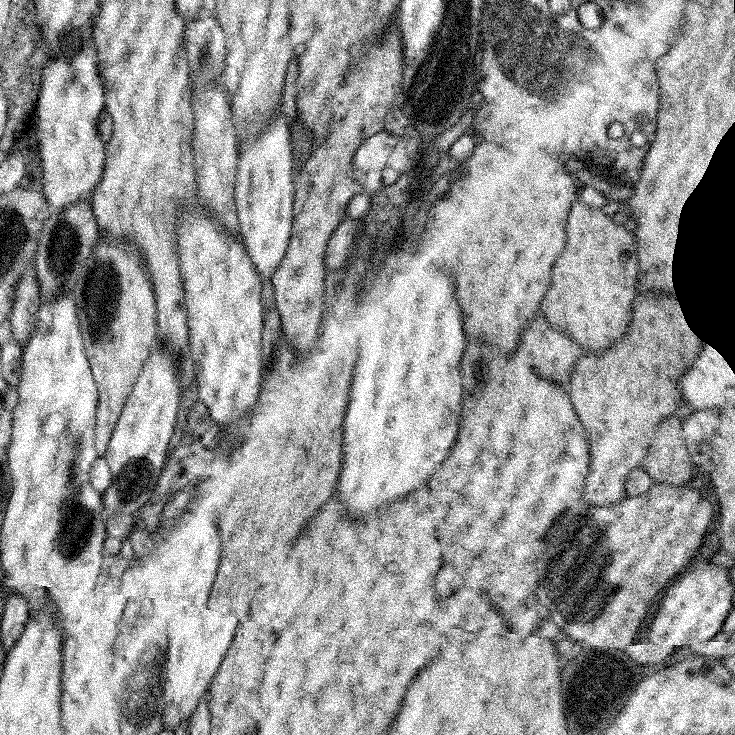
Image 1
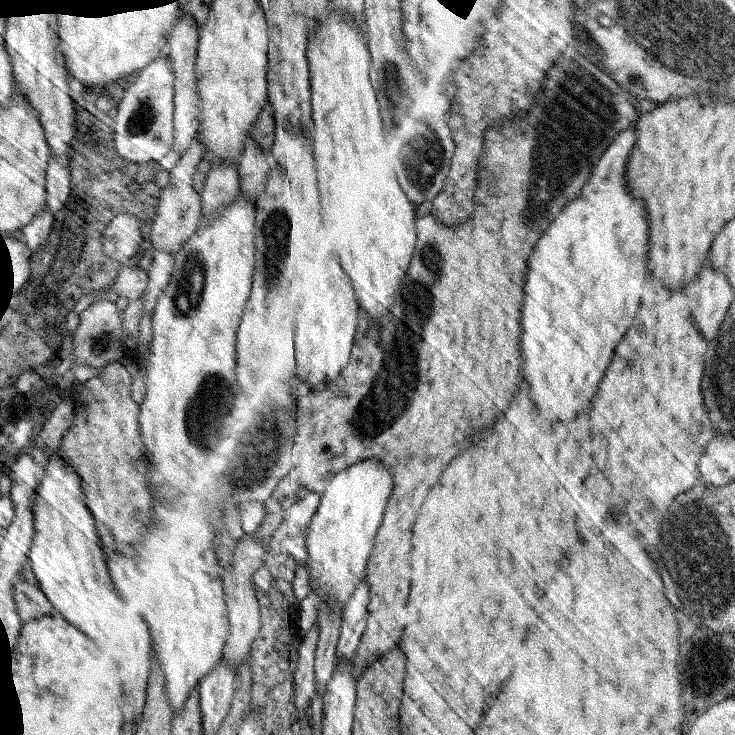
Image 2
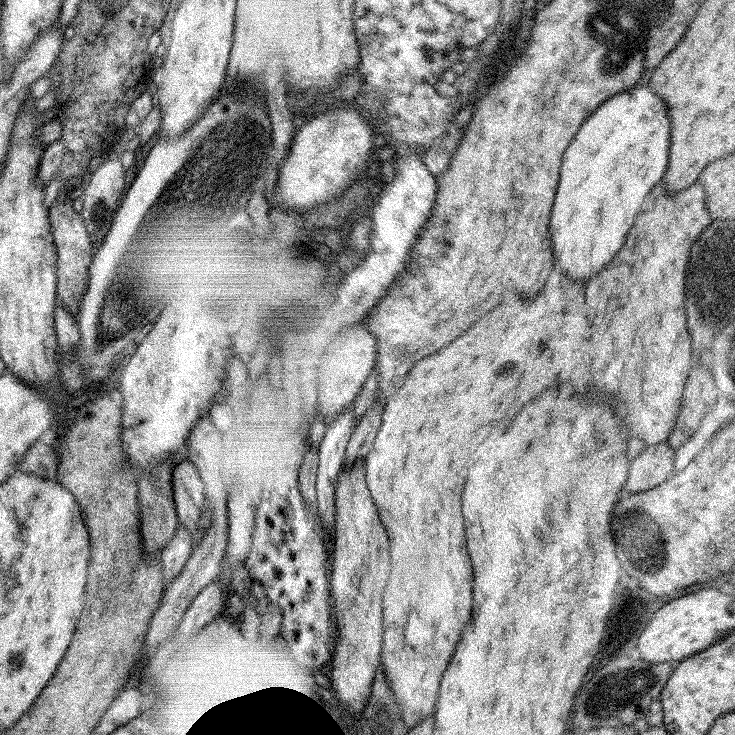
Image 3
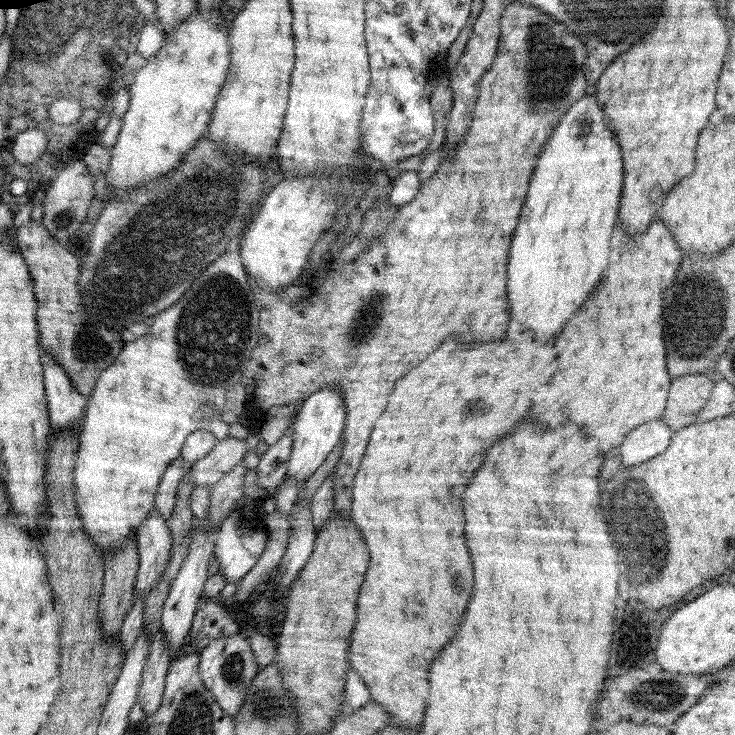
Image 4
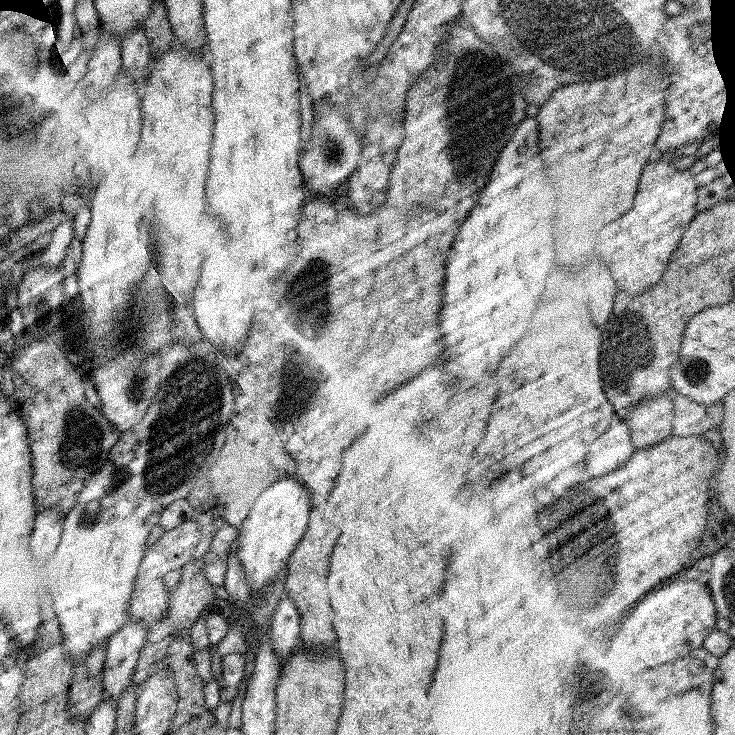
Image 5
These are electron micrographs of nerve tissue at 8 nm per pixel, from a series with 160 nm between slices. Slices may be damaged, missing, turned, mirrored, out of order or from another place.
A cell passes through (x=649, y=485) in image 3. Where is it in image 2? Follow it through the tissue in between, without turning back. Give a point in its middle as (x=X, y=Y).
(x=726, y=457)

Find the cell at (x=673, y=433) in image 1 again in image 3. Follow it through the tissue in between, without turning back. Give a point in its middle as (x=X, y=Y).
(x=701, y=391)

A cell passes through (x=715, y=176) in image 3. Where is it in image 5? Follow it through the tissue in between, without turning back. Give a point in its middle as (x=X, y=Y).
(x=637, y=250)

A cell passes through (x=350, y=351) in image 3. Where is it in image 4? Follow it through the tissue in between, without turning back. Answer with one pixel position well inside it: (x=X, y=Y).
(x=320, y=423)

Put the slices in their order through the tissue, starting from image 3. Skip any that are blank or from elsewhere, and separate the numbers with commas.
3, 4, 5, 2, 1

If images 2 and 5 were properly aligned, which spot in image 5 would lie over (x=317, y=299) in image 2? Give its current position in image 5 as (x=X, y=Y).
(x=213, y=307)

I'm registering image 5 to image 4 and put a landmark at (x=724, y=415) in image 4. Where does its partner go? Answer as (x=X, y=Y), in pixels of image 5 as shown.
(x=669, y=426)

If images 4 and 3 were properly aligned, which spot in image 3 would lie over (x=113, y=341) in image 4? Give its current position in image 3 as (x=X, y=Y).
(x=134, y=333)

